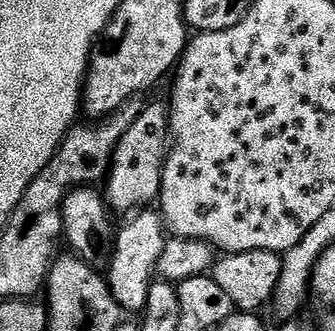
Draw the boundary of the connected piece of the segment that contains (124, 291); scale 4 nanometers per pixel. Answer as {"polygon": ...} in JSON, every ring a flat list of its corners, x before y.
{"polygon":[[139,210,128,220,131,221,124,228,122,225,118,229,109,271,105,279,111,285,111,293,113,298,117,298,120,309,124,313,139,314,147,307,149,290,156,279,159,259,165,250,169,236,165,231,163,217,158,211]]}

